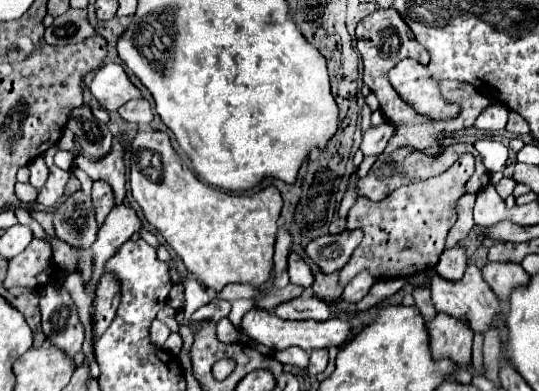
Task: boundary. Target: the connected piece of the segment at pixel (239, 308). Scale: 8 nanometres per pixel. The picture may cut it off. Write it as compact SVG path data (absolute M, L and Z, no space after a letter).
M234 301L234 303L232 303L232 311L228 313L228 319L230 319L230 323L234 325L236 331L242 330L242 318L248 309L252 309L252 303L254 303L254 301Z

